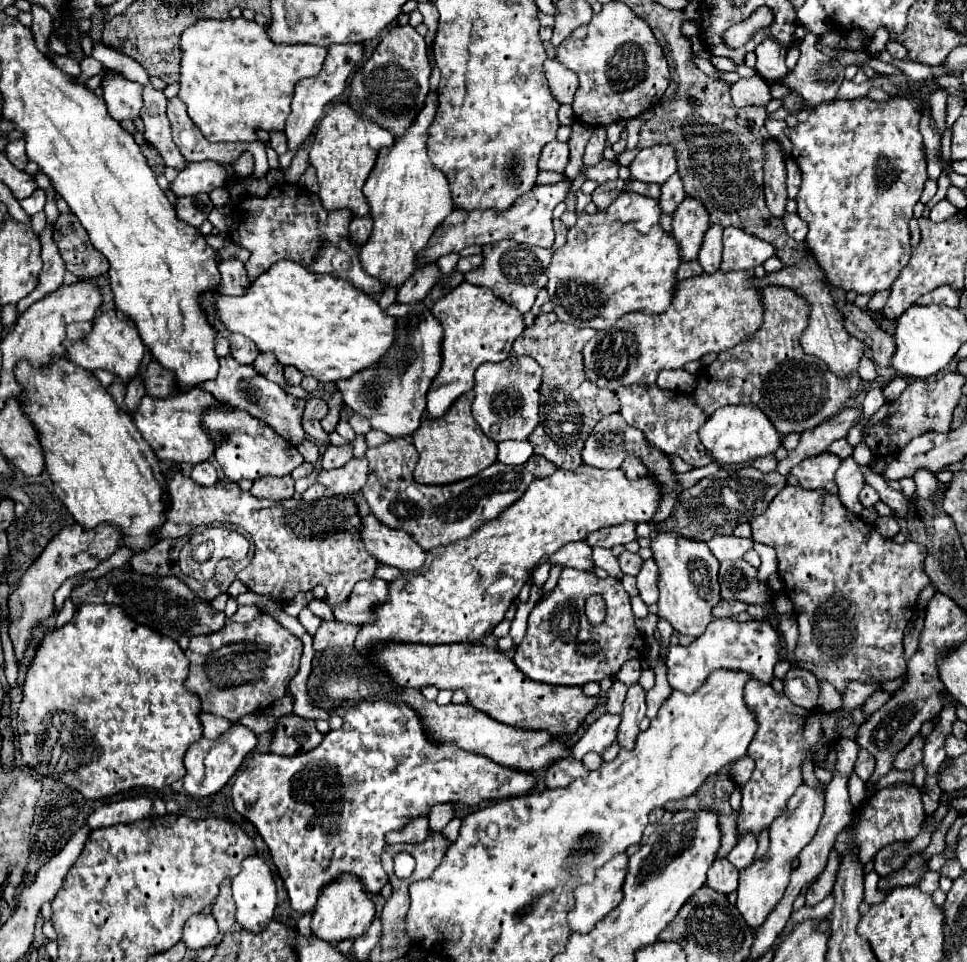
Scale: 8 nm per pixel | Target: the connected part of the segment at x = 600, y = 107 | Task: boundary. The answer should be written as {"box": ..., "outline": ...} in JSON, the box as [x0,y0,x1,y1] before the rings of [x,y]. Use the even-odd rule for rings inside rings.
{"box":[557,1,669,125],"outline":[[[611,1],[589,25],[575,29],[559,47],[557,61],[579,75],[573,111],[587,125],[611,125],[631,119],[655,107],[669,87],[669,67],[655,47],[655,35],[647,21],[641,21],[627,5]]]}

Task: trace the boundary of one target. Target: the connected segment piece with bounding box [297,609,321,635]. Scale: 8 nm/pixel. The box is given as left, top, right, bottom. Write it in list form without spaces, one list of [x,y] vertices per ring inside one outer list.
[[[303,609],[303,611],[297,615],[297,619],[301,621],[301,625],[303,625],[311,635],[315,635],[317,627],[321,625],[321,619],[319,619],[317,615],[313,615],[313,613],[311,613],[311,609]]]

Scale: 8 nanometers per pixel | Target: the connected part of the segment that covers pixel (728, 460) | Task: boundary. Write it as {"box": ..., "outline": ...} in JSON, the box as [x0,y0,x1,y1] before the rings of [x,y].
{"box":[699,405,781,465],"outline":[[[733,405],[733,407],[717,409],[709,417],[709,421],[699,429],[699,435],[709,457],[717,465],[749,463],[751,459],[775,453],[777,447],[781,445],[781,435],[765,417],[765,413],[761,413],[761,409],[751,405]]]}

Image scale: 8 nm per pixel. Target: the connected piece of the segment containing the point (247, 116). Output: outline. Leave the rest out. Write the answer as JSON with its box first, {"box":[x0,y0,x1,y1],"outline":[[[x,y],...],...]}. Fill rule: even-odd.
{"box":[179,19,327,141],"outline":[[[203,19],[185,29],[181,35],[181,89],[179,97],[187,105],[187,113],[191,121],[201,129],[207,141],[255,141],[255,129],[283,131],[285,115],[289,115],[289,105],[293,99],[295,83],[313,77],[321,71],[321,65],[327,57],[325,47],[317,45],[279,45],[273,43],[263,29],[255,21],[239,19]]]}

